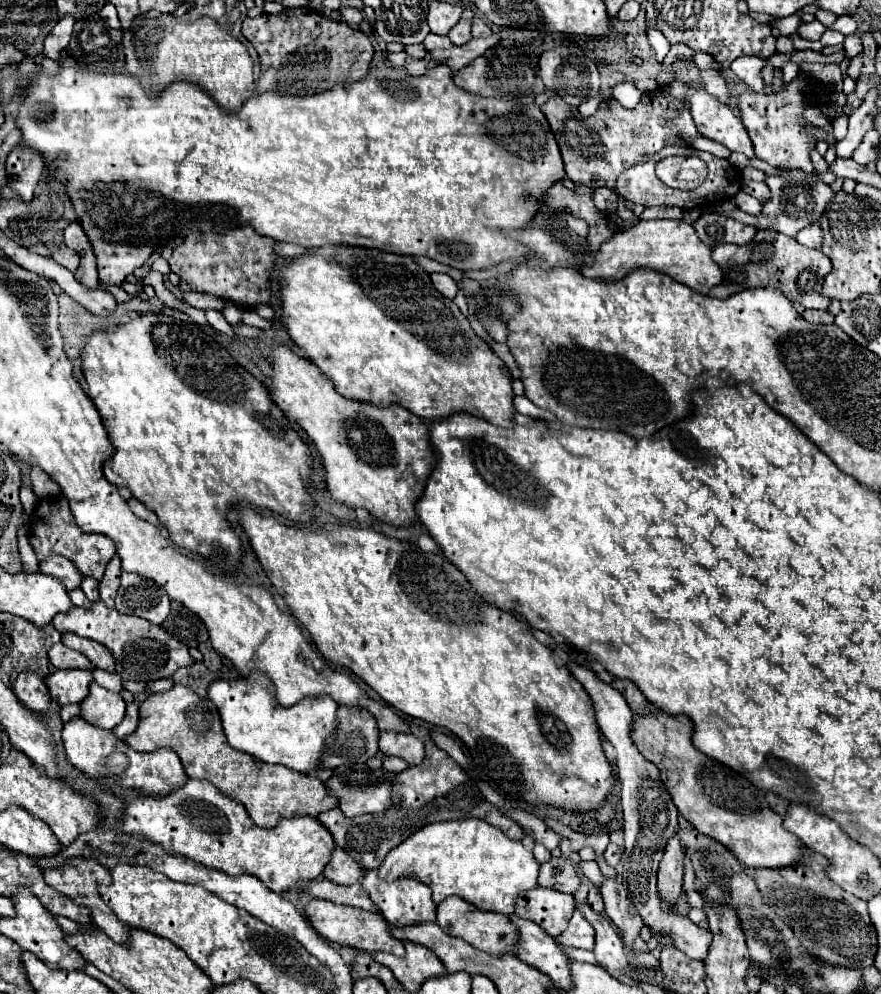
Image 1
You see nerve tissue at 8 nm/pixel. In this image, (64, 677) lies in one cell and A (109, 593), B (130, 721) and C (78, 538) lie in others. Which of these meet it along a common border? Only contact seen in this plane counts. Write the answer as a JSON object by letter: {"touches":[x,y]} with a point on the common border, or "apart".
{"A":"apart","B":"apart","C":"apart"}

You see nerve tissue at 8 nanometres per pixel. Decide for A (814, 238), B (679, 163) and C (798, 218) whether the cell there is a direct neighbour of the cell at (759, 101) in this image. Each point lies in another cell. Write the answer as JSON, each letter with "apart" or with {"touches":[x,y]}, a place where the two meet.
{"A":"apart","B":"apart","C":{"touches":[797,168]}}

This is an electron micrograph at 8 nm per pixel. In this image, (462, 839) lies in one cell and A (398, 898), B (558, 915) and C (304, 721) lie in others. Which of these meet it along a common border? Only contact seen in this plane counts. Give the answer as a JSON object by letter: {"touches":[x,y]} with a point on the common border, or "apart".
{"A":{"touches":[409,875]},"B":{"touches":[519,894]},"C":"apart"}

